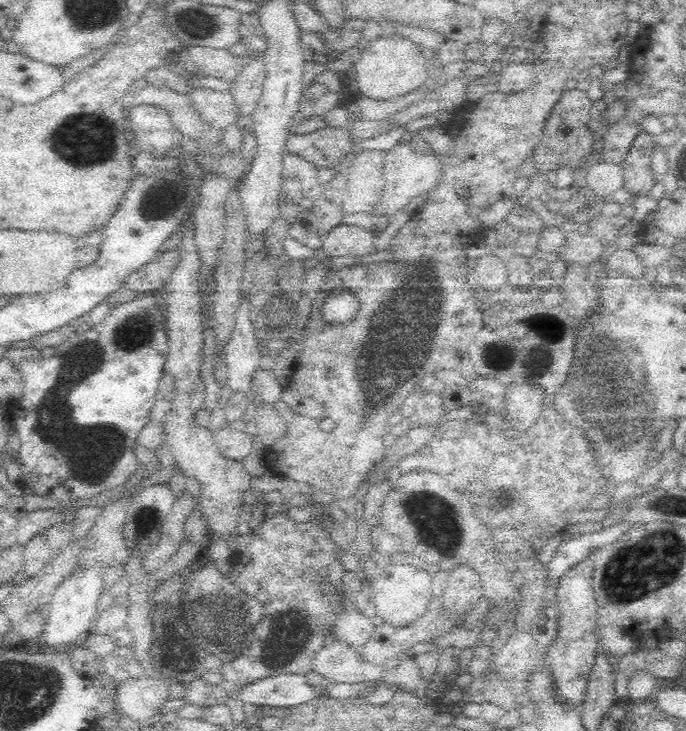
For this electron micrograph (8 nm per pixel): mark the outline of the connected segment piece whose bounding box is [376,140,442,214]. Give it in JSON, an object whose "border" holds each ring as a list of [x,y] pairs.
{"border":[[[406,140],[394,144],[392,148],[388,148],[384,152],[384,178],[386,178],[386,194],[388,196],[382,196],[382,206],[376,212],[390,212],[390,214],[398,212],[414,196],[418,196],[420,192],[428,192],[440,174],[442,172],[440,172],[438,152],[434,152],[434,150],[430,150],[428,154],[418,152],[414,148],[414,144],[410,144]]]}

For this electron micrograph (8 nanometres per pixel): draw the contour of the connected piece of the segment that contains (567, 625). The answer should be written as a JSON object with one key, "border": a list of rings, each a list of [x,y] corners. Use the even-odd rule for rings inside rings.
{"border":[[[592,554],[586,556],[580,564],[574,568],[559,581],[556,589],[556,600],[560,606],[558,632],[556,638],[549,646],[544,648],[548,665],[554,671],[556,687],[560,688],[558,693],[564,698],[568,698],[568,703],[578,704],[583,701],[587,691],[588,679],[596,661],[596,656],[600,650],[599,640],[596,636],[596,602],[594,602],[594,591],[592,587]]]}

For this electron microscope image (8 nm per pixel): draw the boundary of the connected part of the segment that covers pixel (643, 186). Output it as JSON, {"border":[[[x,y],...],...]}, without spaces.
{"border":[[[642,129],[642,132],[634,138],[632,146],[622,162],[624,173],[623,188],[632,194],[646,194],[648,188],[654,184],[651,167],[651,154],[654,150],[656,138],[650,136]]]}

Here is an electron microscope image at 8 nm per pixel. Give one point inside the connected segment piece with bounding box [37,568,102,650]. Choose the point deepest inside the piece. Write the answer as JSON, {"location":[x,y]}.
{"location":[72,608]}

